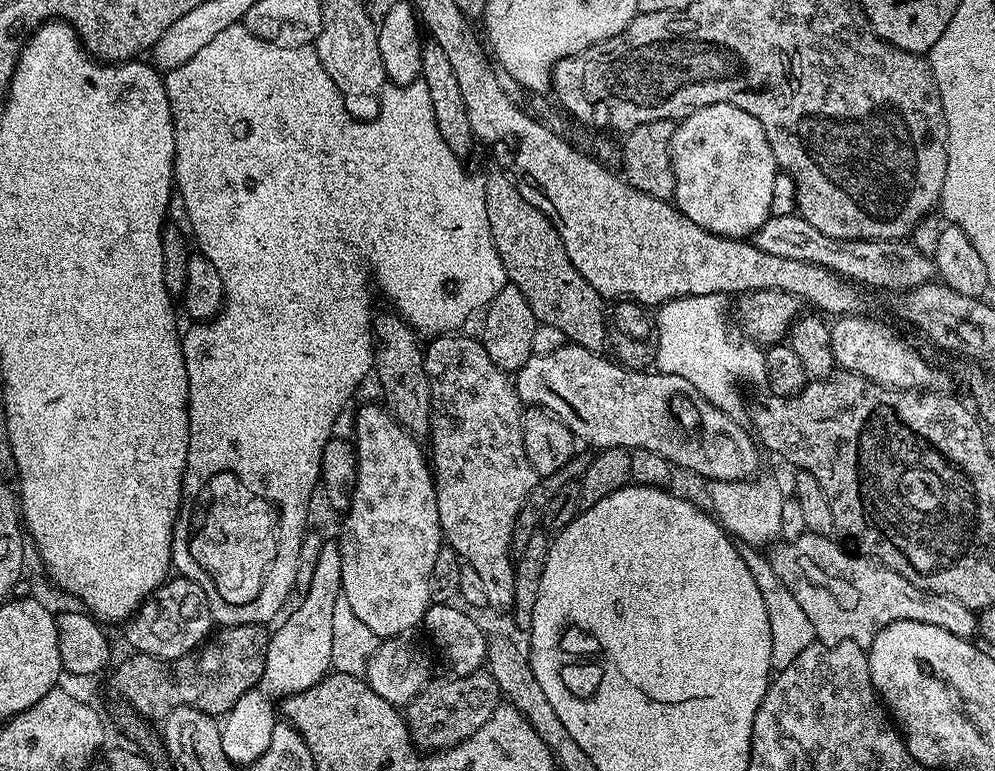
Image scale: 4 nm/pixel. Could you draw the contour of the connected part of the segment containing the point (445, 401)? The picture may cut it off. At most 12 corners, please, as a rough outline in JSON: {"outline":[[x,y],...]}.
{"outline":[[464,334],[427,341],[440,530],[493,608],[538,483],[525,405]]}

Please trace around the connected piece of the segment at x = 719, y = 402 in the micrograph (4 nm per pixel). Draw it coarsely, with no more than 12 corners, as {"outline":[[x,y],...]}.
{"outline":[[723,295],[655,313],[655,367],[739,413],[765,349],[732,333]]}

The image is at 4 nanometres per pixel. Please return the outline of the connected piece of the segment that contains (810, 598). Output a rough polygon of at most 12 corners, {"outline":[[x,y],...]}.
{"outline":[[835,539],[766,558],[821,644],[869,649],[890,622],[972,638],[978,616]]}

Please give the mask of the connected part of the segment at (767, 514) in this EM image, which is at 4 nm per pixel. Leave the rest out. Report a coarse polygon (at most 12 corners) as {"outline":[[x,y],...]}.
{"outline":[[760,479],[718,480],[710,508],[756,550],[780,536],[786,499]]}

